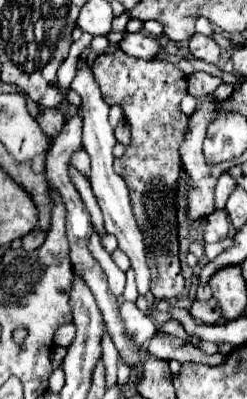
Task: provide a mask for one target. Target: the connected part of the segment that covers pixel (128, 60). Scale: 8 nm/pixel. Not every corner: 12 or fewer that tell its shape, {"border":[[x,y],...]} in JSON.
{"border":[[122,49],[92,73],[122,105],[124,177],[150,249],[152,295],[184,293],[178,145],[186,75]]}

